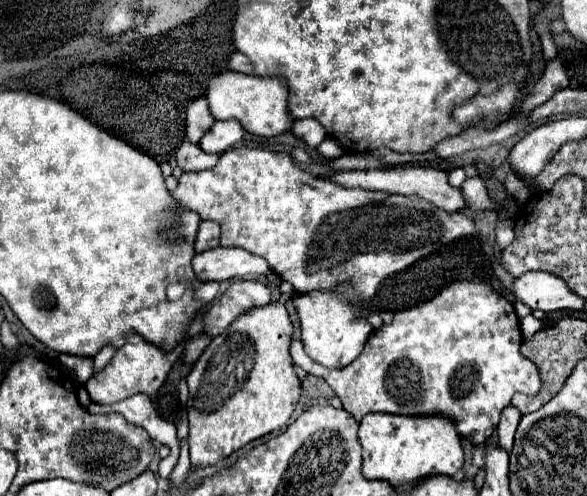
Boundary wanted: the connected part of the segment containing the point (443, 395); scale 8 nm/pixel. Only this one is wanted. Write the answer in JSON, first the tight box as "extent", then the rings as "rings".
{"extent":[290,281,542,445],"rings":[[[456,281],[438,293],[434,299],[400,311],[394,321],[372,331],[362,353],[342,369],[328,369],[314,363],[305,353],[302,343],[293,339],[290,354],[294,363],[307,373],[326,379],[326,383],[340,397],[342,407],[360,423],[366,413],[392,413],[392,415],[440,415],[456,423],[460,437],[470,439],[474,445],[484,445],[494,433],[500,413],[510,405],[514,393],[536,395],[542,389],[538,367],[520,353],[520,321],[514,305],[498,295],[486,283]]]}

